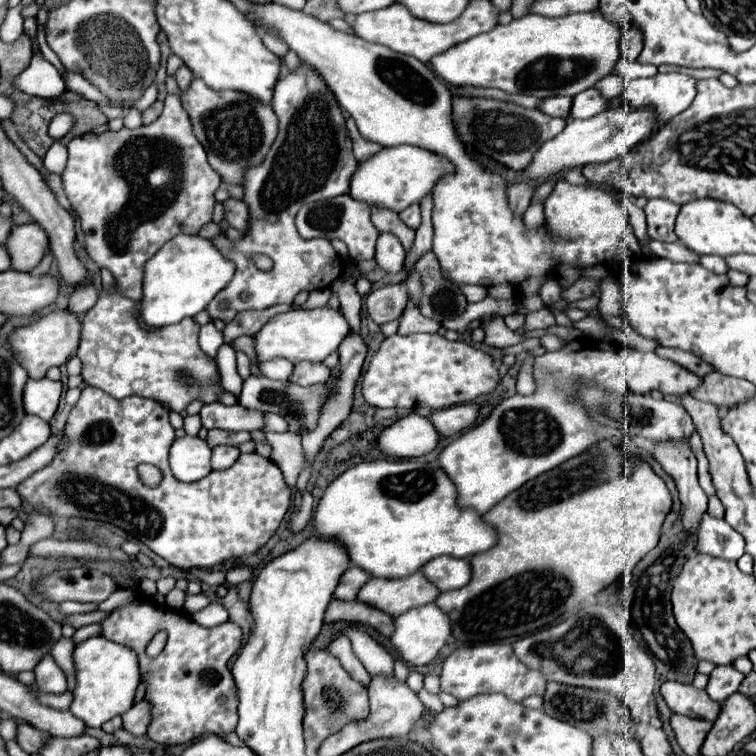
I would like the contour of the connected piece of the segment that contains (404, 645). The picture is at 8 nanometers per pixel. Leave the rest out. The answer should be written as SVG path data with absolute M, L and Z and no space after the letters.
M425 604L425 606L413 608L395 618L395 632L391 634L389 642L391 642L393 652L403 662L417 668L417 666L429 664L437 656L437 652L445 646L449 636L451 636L451 624L449 624L447 614L443 610L439 610L435 604Z

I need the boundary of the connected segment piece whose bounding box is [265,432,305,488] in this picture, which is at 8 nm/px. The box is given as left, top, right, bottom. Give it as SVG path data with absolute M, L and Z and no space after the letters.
M283 432L283 434L273 434L265 436L267 442L271 444L271 460L281 468L285 482L293 488L299 476L299 470L305 468L305 456L303 456L303 446L301 446L301 436Z

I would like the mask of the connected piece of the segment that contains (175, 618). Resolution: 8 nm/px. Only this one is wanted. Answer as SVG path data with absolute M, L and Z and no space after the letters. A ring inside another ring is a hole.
M139 598L133 604L115 608L101 626L105 638L129 646L139 656L141 676L147 680L145 698L151 702L151 724L147 728L151 740L185 744L203 734L227 736L235 730L239 694L227 658L233 658L241 646L241 628L237 624L225 622L215 628L203 628L185 612ZM157 630L167 632L167 644L159 656L151 658L145 650Z

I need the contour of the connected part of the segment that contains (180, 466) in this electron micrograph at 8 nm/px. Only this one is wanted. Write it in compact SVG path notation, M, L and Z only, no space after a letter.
M199 436L175 438L169 452L169 462L175 478L181 482L197 482L207 476L211 468L211 448Z

